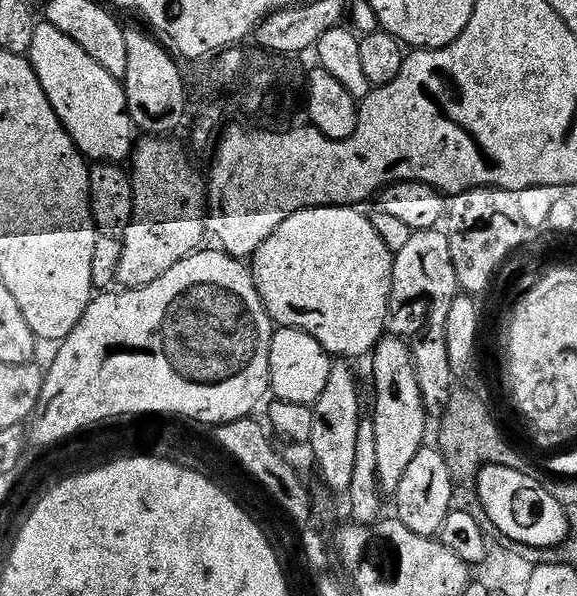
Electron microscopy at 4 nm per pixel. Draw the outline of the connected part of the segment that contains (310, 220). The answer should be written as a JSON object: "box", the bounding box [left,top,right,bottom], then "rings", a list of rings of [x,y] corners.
{"box":[249,206,395,358],"rings":[[[355,206],[345,208],[306,208],[301,210],[297,214],[285,218],[285,222],[281,222],[279,229],[269,238],[265,238],[265,242],[257,249],[249,264],[251,272],[255,276],[255,285],[261,294],[261,302],[265,306],[265,310],[270,314],[272,321],[279,328],[296,328],[313,338],[317,338],[317,342],[321,342],[321,346],[328,356],[332,358],[347,358],[343,356],[370,357],[389,328],[389,313],[392,311],[391,287],[393,286],[395,253],[389,250],[389,246],[385,246],[385,242],[381,240],[381,234],[377,234],[370,215],[366,211],[364,213],[359,211],[363,210]]]}

